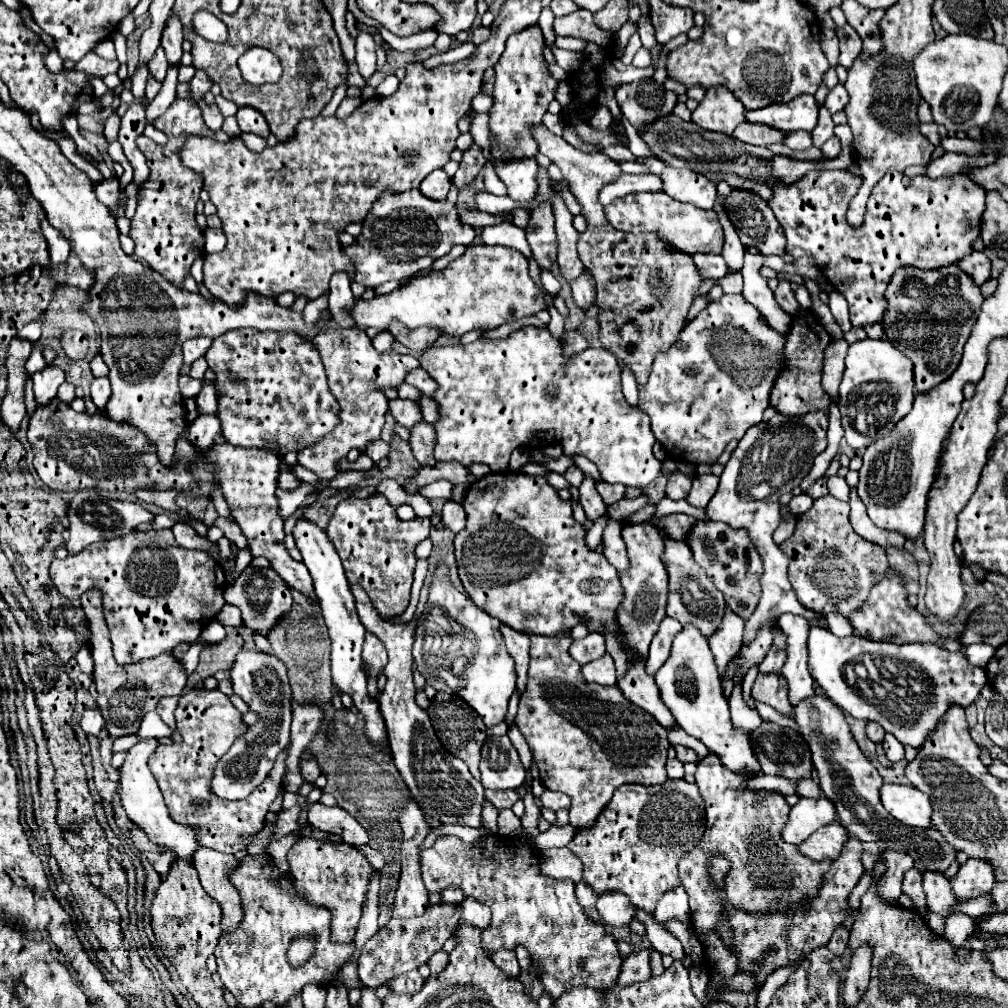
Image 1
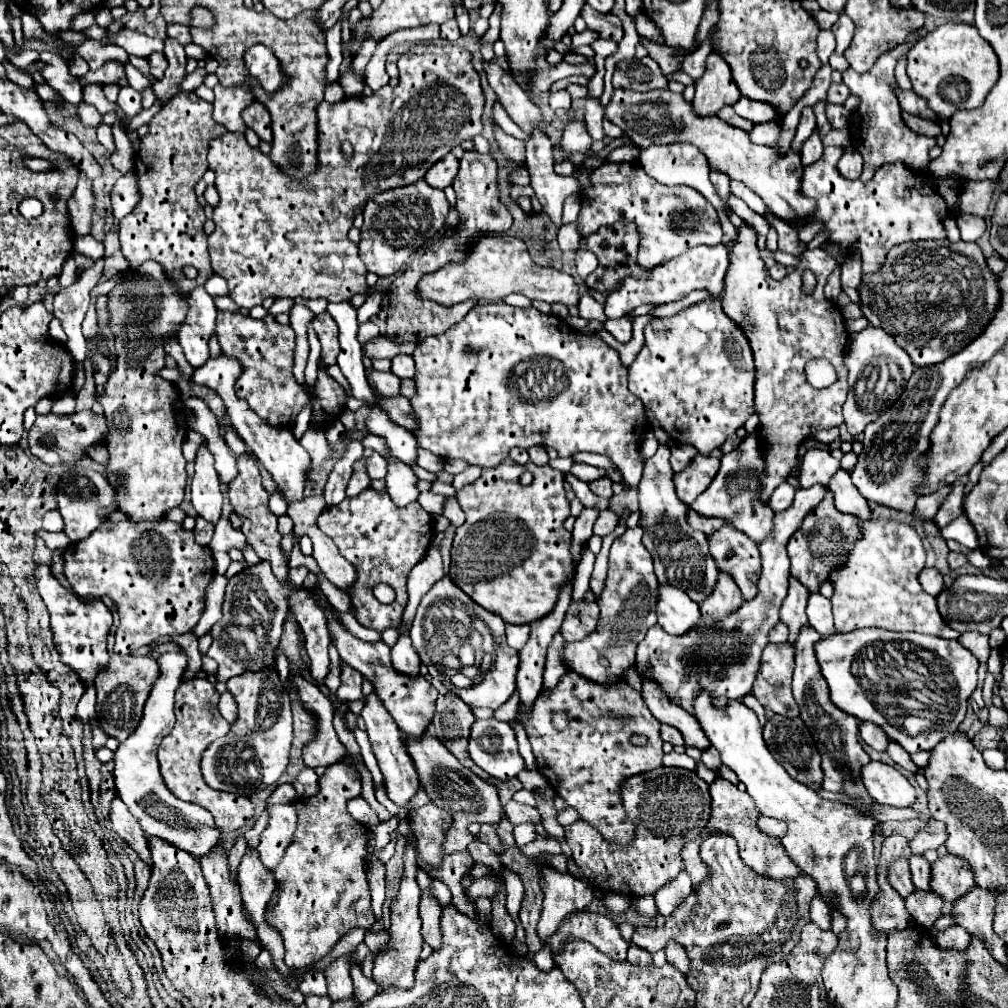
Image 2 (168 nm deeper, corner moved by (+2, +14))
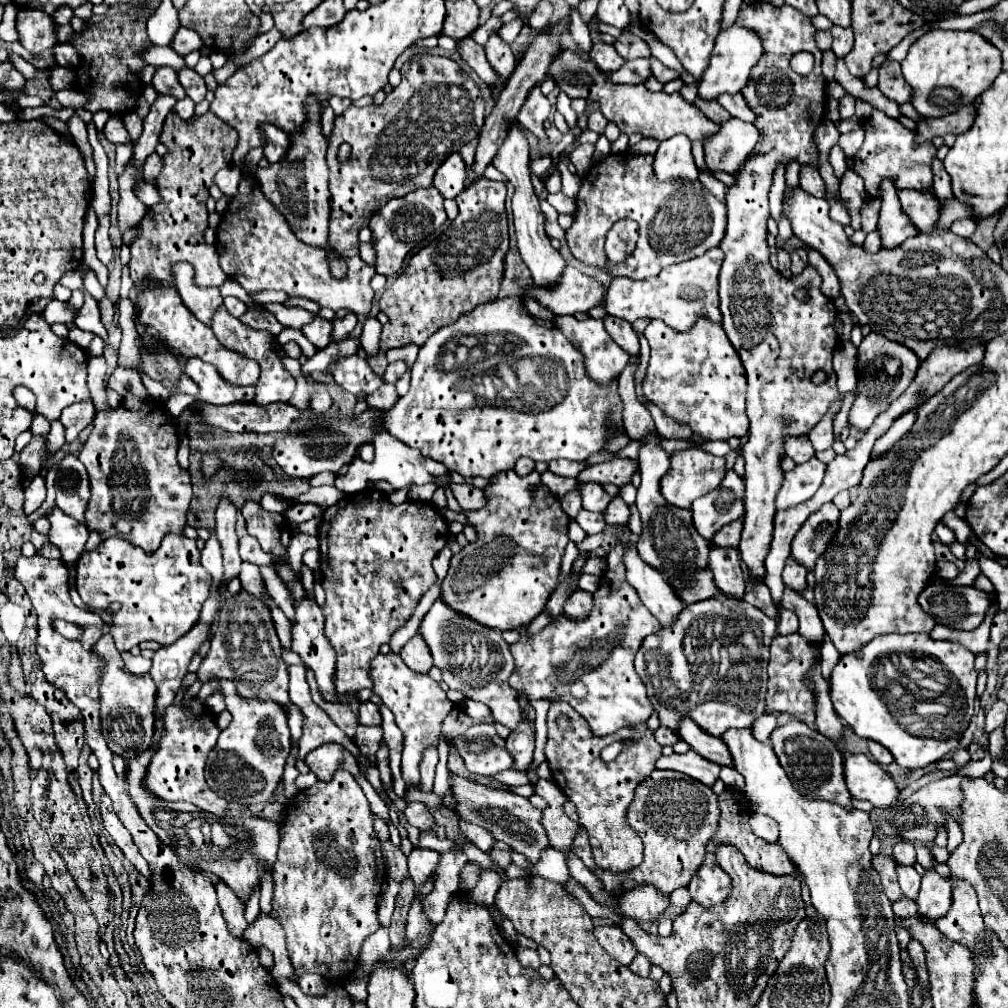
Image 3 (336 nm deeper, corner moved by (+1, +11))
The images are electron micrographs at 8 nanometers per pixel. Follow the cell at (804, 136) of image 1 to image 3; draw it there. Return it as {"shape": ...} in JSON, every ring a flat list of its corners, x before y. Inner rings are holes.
{"shape":[[729,117,719,125,719,131,705,137,703,151,707,167,733,173,753,151,759,141,759,131,737,117]]}

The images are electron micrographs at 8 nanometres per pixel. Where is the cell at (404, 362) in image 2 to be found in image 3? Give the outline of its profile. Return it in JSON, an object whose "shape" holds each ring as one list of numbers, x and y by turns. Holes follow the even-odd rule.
{"shape":[[403,361,389,363,389,365,387,365,387,371,385,371,385,375,383,375,383,379,385,379,387,383,395,383,405,371,407,371,407,365,405,365]]}

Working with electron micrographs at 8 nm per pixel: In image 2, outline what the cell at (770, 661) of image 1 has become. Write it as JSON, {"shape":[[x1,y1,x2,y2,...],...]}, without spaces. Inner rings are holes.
{"shape":[[778,622,778,624,770,630,768,642,770,642,770,644,782,644,782,642,786,642,786,626,782,626,782,622]]}

